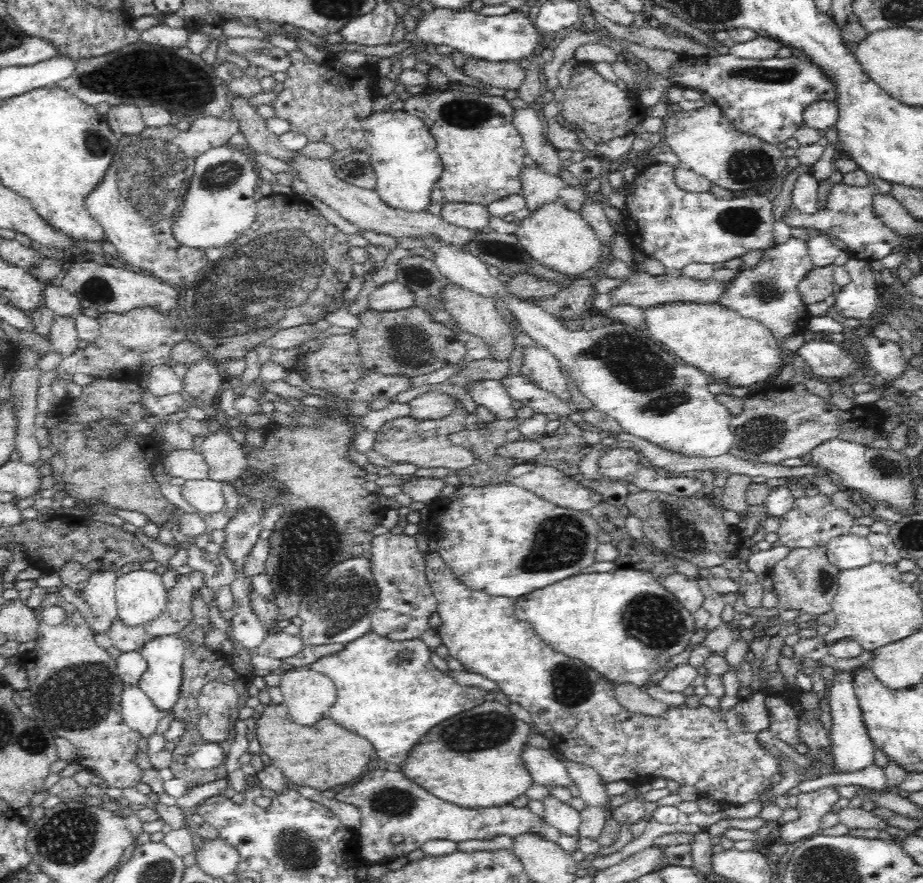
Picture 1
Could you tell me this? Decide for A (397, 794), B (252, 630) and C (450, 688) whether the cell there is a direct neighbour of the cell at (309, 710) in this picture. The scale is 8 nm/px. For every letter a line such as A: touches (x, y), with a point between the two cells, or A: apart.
A: apart
B: apart
C: touches (332, 682)

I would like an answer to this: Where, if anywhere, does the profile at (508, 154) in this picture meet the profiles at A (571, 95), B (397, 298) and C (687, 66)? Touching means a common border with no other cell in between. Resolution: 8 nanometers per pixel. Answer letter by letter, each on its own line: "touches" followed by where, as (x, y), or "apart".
A: apart
B: apart
C: apart

